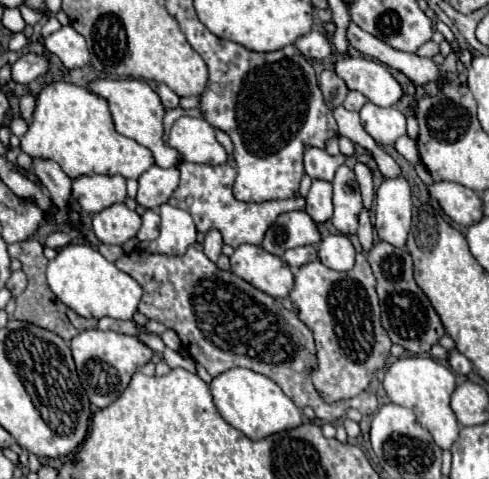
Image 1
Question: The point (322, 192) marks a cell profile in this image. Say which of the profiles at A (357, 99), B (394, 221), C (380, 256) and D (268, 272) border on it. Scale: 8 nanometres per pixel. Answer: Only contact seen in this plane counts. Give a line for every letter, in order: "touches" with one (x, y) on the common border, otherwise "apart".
A: apart
B: apart
C: apart
D: apart

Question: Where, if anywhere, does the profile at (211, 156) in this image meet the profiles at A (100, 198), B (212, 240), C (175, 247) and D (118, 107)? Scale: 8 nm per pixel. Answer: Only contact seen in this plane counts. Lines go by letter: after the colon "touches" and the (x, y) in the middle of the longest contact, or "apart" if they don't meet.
A: apart
B: apart
C: apart
D: touches (175, 150)

